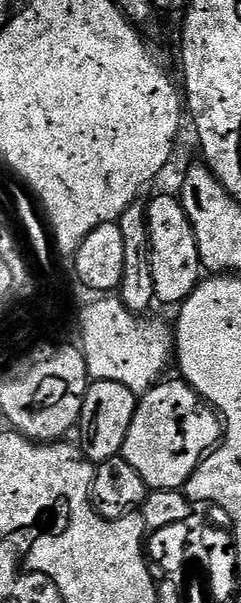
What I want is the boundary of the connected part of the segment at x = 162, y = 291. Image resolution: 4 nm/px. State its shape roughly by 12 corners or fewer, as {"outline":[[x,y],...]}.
{"outline":[[179,196],[147,202],[156,301],[179,307],[202,280]]}

